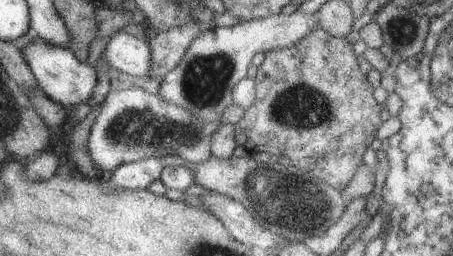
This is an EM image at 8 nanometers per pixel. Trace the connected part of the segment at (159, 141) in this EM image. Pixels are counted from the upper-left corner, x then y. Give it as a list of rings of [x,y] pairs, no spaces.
[[[143,88],[126,90],[109,90],[100,108],[95,112],[95,120],[89,127],[87,153],[92,165],[102,177],[113,171],[118,165],[144,160],[145,158],[162,158],[165,154],[173,154],[191,164],[204,162],[211,156],[209,138],[219,124],[202,122],[182,107],[167,103],[157,93],[149,93]]]

